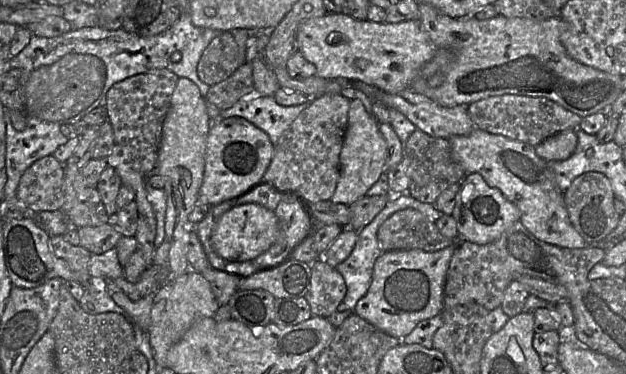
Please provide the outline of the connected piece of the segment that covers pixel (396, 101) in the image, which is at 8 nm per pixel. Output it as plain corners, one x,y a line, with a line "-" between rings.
406,89
397,94
379,93
373,100
402,113
416,128
437,138
470,134
475,128
467,106
443,107
422,94

